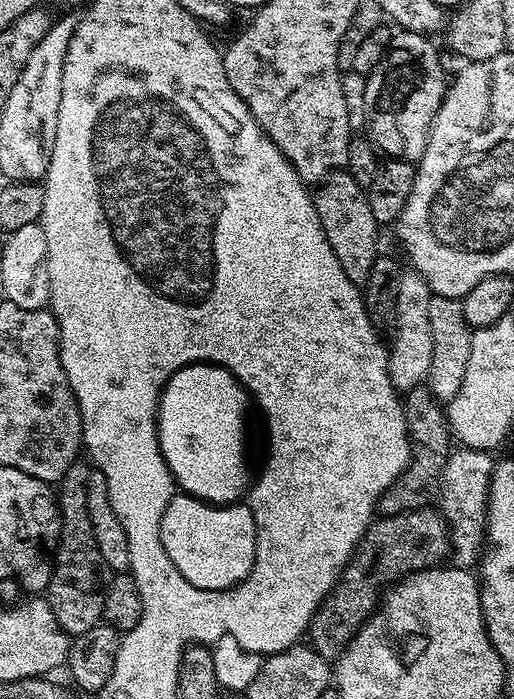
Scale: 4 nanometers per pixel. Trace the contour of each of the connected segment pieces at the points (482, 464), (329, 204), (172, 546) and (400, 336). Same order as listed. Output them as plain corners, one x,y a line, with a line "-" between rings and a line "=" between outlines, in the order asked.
457,447
449,455
440,479
438,511
450,529
450,560
457,568
477,567
486,547
488,531
488,495
494,460
487,451
=
347,170
333,172
327,180
315,189
314,199
318,218
322,222
322,230
326,230
326,242
330,242
330,250
334,250
334,258
338,258
338,266
342,266
346,278
358,286
363,286
366,278
370,278
370,266
374,266
378,249
376,249
376,231
378,225
374,214
370,211
368,193
=
185,492
173,495
159,527
162,548
192,586
220,592
236,587
256,561
256,524
253,512
242,502
213,505
=
413,272
401,273
396,303
396,327
388,353
388,373
393,388
404,394
419,387
427,379
430,361
433,358
429,312
432,297
429,287
420,275

